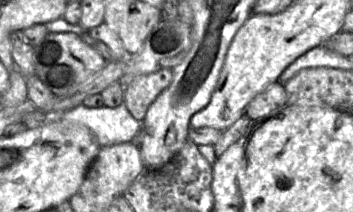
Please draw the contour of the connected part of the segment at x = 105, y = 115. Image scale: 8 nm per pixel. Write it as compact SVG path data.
M81 104L64 112L63 120L86 126L100 147L136 143L136 135L140 130L140 122L132 116L125 104L116 108L87 108Z

